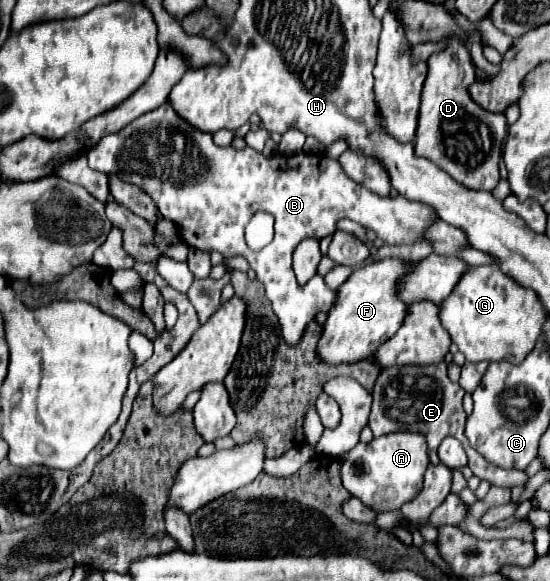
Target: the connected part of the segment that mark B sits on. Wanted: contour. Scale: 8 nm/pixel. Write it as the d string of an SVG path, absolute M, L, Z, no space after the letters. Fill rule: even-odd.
M171 103L141 115L119 133L105 135L87 153L87 159L91 169L105 175L117 175L119 179L141 187L155 205L161 201L163 209L165 205L169 209L169 205L175 203L175 219L171 221L177 225L181 241L187 247L217 251L225 259L243 255L257 273L257 279L265 283L267 299L271 301L283 339L289 347L295 347L317 313L329 313L337 299L337 291L329 289L319 275L305 285L297 283L291 255L301 239L323 239L337 231L337 221L351 219L365 229L373 229L377 237L389 245L409 245L421 241L423 231L435 219L433 209L421 207L421 203L401 195L379 197L371 193L349 179L339 161L325 155L299 153L285 157L277 153L265 157L251 147L243 151L237 151L231 145L219 147L211 133L189 127L189 123L173 111ZM257 211L267 211L275 217L275 239L271 241L271 247L253 253L245 245L243 231Z

